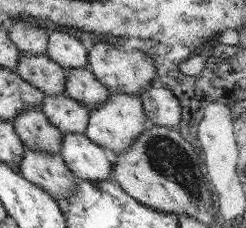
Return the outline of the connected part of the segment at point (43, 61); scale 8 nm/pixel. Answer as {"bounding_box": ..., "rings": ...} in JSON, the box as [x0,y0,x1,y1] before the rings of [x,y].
{"bounding_box":[16,52,66,96],"rings":[[[20,52],[16,74],[46,96],[66,94],[66,70],[46,54]]]}

